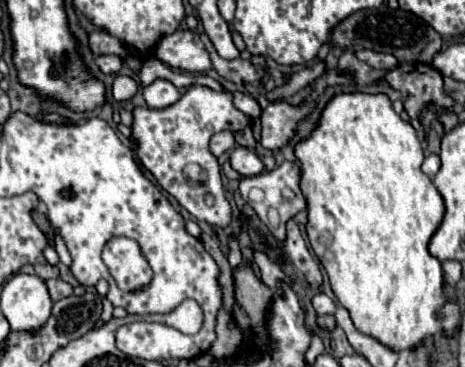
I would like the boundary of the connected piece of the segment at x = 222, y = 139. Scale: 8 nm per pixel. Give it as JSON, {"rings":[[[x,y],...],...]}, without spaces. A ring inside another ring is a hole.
{"rings":[[[218,132],[218,134],[214,134],[212,138],[210,138],[210,152],[218,158],[218,156],[222,156],[226,150],[230,150],[230,148],[234,148],[234,134],[232,132]]]}

